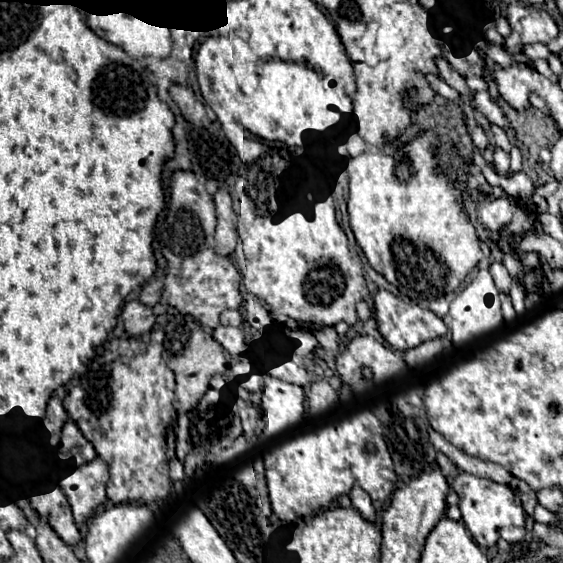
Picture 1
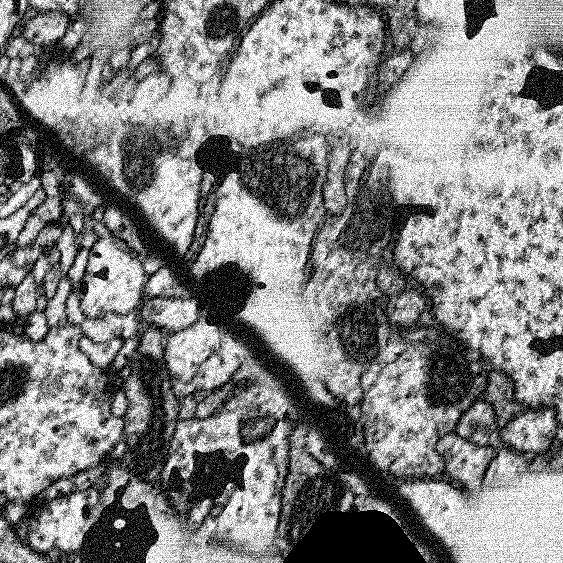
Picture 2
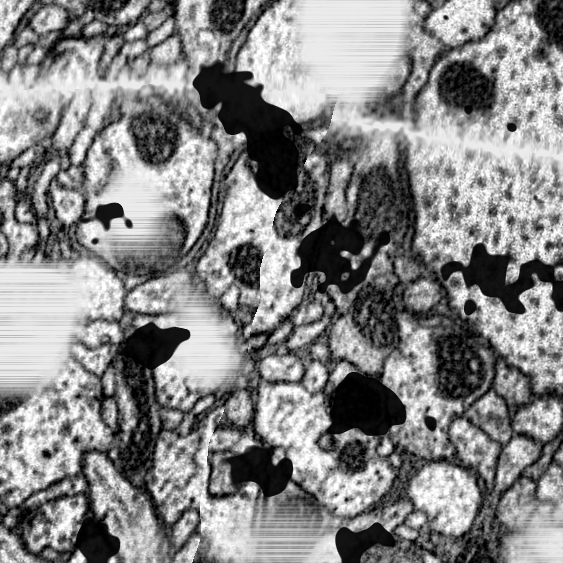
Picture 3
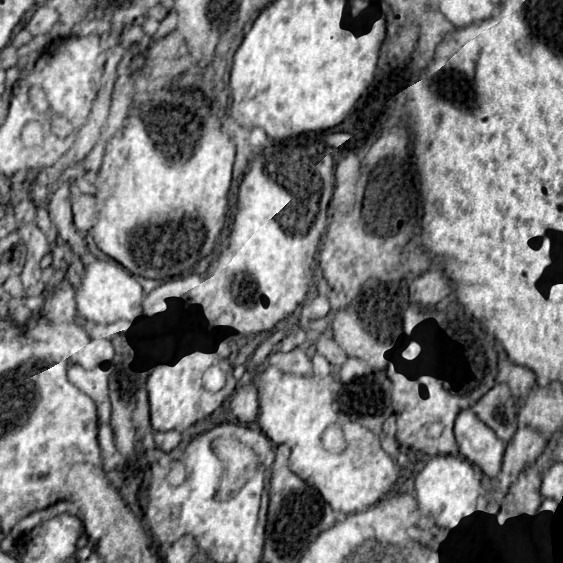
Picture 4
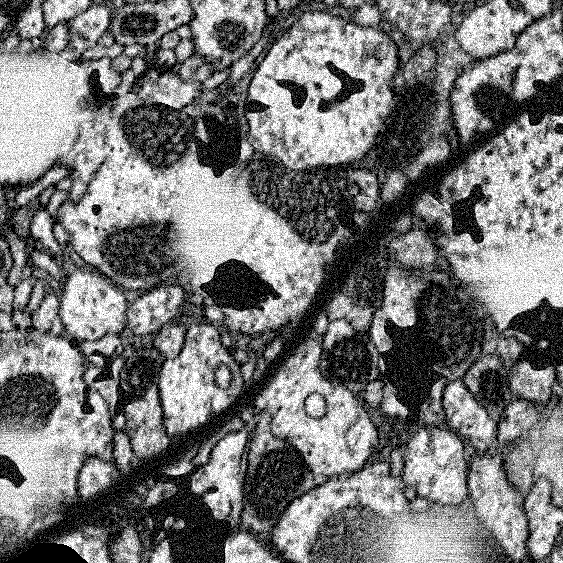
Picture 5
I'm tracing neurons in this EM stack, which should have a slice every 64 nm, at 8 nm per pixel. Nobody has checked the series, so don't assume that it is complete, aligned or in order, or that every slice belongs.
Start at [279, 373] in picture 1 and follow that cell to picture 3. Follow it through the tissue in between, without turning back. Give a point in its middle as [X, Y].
[286, 368]

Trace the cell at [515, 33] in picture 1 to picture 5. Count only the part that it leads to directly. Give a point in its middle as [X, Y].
[57, 37]

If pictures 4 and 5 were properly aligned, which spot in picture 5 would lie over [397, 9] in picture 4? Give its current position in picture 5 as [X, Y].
[410, 38]

